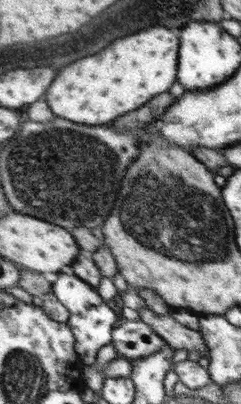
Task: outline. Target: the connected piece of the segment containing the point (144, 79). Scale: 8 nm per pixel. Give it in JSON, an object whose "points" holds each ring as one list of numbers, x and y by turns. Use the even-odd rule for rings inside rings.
{"points":[[149,28,145,32,115,40,111,46,107,46,103,52,95,56,87,56,83,60,69,64,65,70,59,72,57,80,53,82,53,88,49,88,47,100,53,112,61,118,67,118,79,124,89,124,89,126,109,124,115,118,141,108,157,94,165,94,177,82,179,62,179,36,169,28]]}

